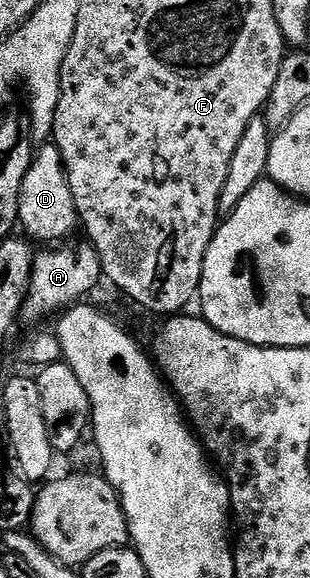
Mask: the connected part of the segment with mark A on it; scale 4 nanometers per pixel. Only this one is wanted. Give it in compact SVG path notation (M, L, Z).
M72 243L63 244L63 249L46 247L43 248L46 249L43 253L35 252L30 286L26 291L26 301L22 304L23 318L27 317L30 321L38 321L41 317L53 318L59 311L65 311L89 298L86 296L97 287L98 281L103 280L100 255L94 250L94 246L89 243L70 244Z

